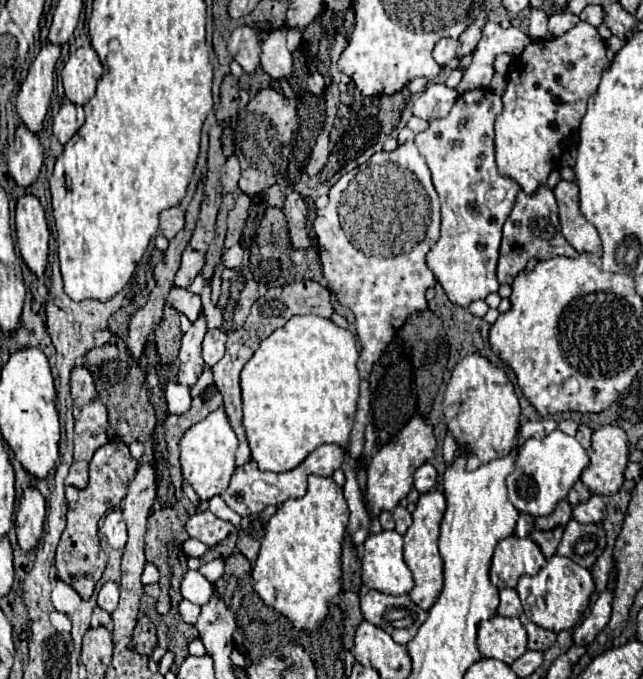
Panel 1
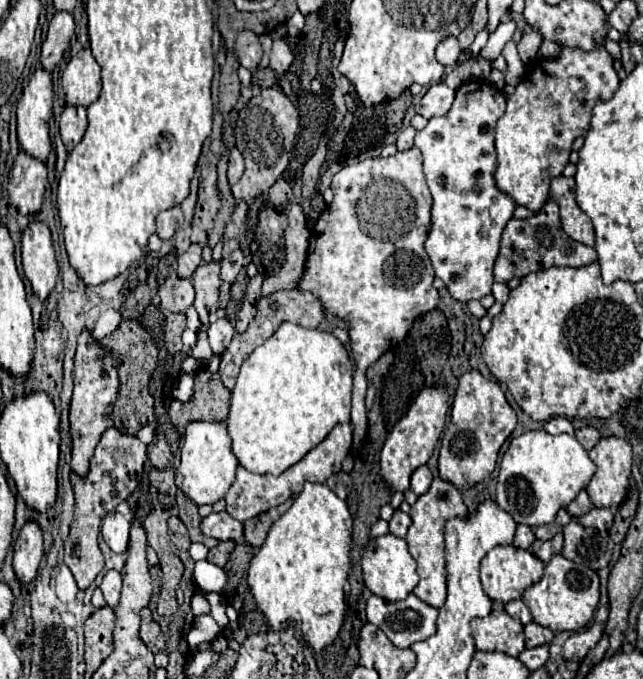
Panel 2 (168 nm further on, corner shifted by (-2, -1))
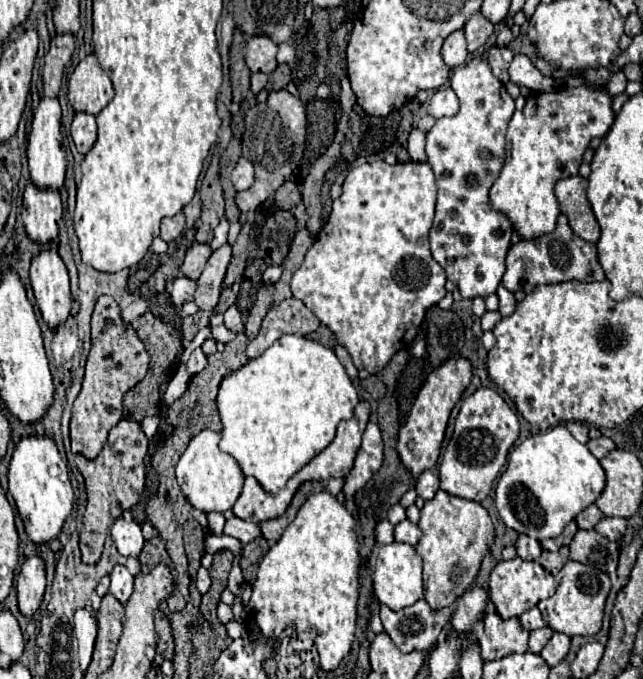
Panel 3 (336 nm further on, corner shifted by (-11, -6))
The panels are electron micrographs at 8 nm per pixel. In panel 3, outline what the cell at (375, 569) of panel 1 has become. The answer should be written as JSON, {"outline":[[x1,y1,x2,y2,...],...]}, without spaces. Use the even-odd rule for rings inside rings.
{"outline":[[402,542,382,544,376,550,376,564,374,564,374,594,376,598,392,610,402,610,418,602,422,594,422,558,418,552]]}

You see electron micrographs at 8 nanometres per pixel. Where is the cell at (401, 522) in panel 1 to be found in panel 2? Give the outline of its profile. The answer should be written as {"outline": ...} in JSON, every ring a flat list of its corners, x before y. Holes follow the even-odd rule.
{"outline":[[397,509,393,519,389,521,389,533,397,535,397,537,405,537,409,525,411,525,411,517,407,513,403,513,401,509]]}

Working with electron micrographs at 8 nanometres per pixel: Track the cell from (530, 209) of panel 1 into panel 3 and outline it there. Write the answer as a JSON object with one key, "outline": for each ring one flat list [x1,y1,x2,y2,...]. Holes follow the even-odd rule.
{"outline":[[564,214,558,216,556,230,550,234,542,234,536,238,522,238,516,244,510,246,506,256,506,272,502,278,502,286,510,292,530,292,538,284,558,284,566,280,580,280,580,282,592,282,602,280,604,270,598,260,596,244,590,244,582,238,578,238,568,224,568,218]]}

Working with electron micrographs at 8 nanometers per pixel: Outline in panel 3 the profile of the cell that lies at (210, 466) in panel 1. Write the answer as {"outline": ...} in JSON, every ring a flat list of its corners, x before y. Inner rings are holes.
{"outline":[[204,428,200,434,196,434,190,440,186,452,182,454,180,462,176,464,178,486,184,492,186,500,194,508,198,508,206,514,230,510,234,506,234,502,238,500,242,484,244,484,244,472,240,470,238,462,230,454,222,452,218,448,218,442,220,442,220,432]]}

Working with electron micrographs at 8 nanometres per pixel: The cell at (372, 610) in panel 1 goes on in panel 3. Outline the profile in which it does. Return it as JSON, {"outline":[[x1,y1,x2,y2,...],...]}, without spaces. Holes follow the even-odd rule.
{"outline":[[418,600,414,606,402,610,380,608,380,618,386,634,402,652,428,650,440,638,444,626,450,620,450,608,432,610,426,600]]}

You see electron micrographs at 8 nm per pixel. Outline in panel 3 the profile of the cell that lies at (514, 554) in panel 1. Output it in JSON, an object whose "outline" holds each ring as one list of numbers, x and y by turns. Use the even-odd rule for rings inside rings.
{"outline":[[516,556,512,560,498,562,494,566,494,570,490,572,488,588,490,588,492,602,496,604,496,612,502,618,512,618,512,616,520,616,522,612,530,610,540,600,550,598,554,594,554,590,556,590,556,580,538,562,528,562,528,560,522,560,522,558]]}

